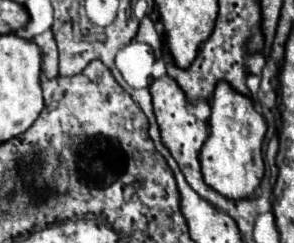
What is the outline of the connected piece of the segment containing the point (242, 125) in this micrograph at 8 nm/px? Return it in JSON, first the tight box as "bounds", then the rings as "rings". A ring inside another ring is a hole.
{"bounds":[199,82,265,200],"rings":[[[219,82],[211,98],[211,120],[209,138],[205,140],[199,160],[205,184],[229,200],[245,200],[245,196],[255,196],[263,180],[263,156],[261,144],[265,138],[265,120],[257,106],[229,88],[227,82]]]}

